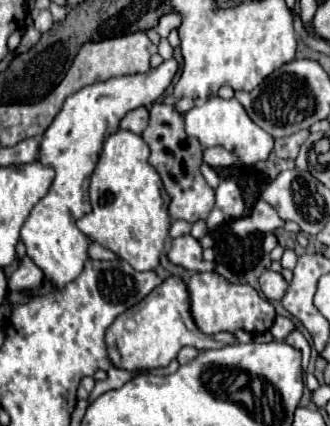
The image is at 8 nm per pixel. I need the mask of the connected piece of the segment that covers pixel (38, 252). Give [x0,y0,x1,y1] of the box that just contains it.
[21,58,177,286]

